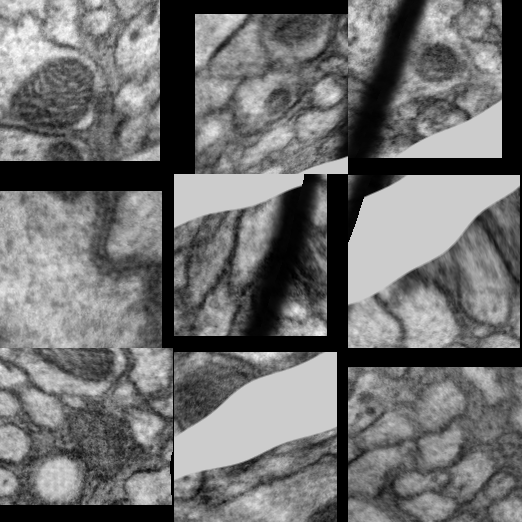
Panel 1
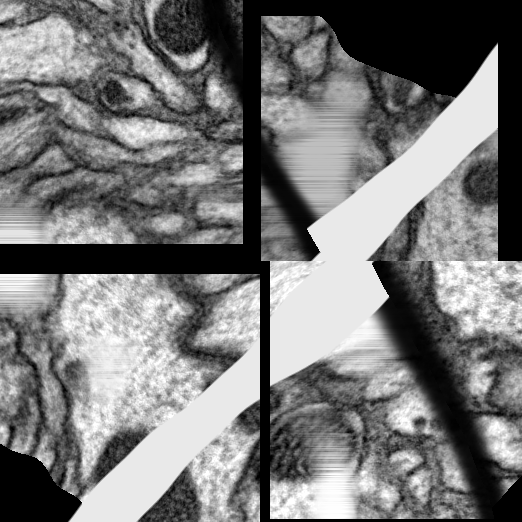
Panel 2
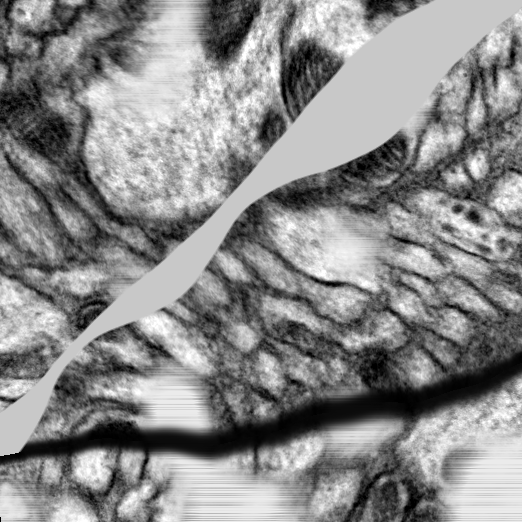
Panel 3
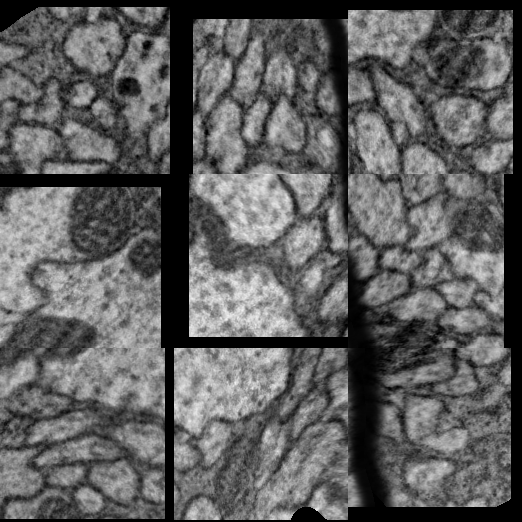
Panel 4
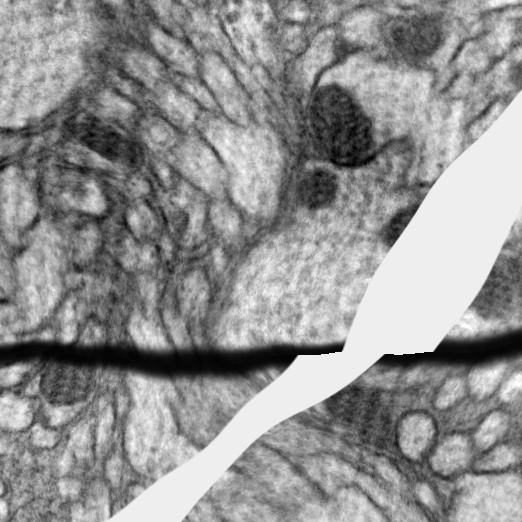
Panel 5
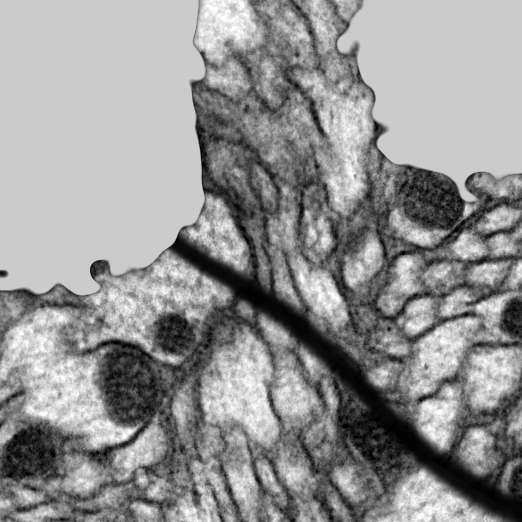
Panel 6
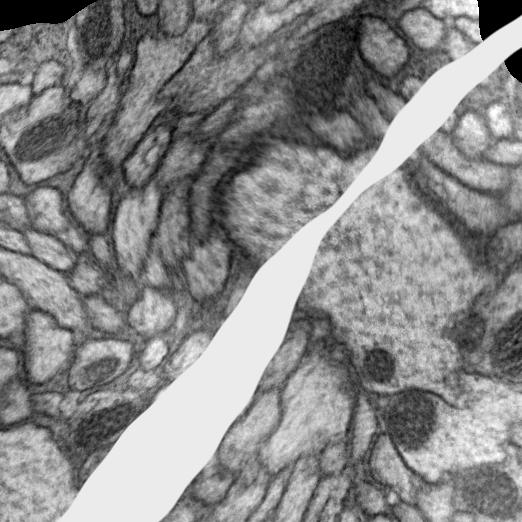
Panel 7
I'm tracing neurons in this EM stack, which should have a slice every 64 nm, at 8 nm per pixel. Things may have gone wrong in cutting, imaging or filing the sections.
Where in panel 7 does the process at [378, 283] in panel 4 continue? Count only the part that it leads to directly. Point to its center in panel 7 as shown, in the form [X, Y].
[8, 210]

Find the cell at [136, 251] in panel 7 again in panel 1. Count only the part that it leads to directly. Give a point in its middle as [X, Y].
[257, 234]

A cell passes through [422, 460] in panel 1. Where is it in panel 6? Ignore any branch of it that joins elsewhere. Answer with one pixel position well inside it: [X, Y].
[277, 519]

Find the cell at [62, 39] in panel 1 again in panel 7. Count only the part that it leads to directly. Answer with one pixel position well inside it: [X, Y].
[386, 465]

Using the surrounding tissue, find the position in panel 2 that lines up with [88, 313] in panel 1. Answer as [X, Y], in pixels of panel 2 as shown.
[132, 321]

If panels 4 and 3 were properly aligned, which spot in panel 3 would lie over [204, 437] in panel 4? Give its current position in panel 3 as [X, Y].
[71, 105]

